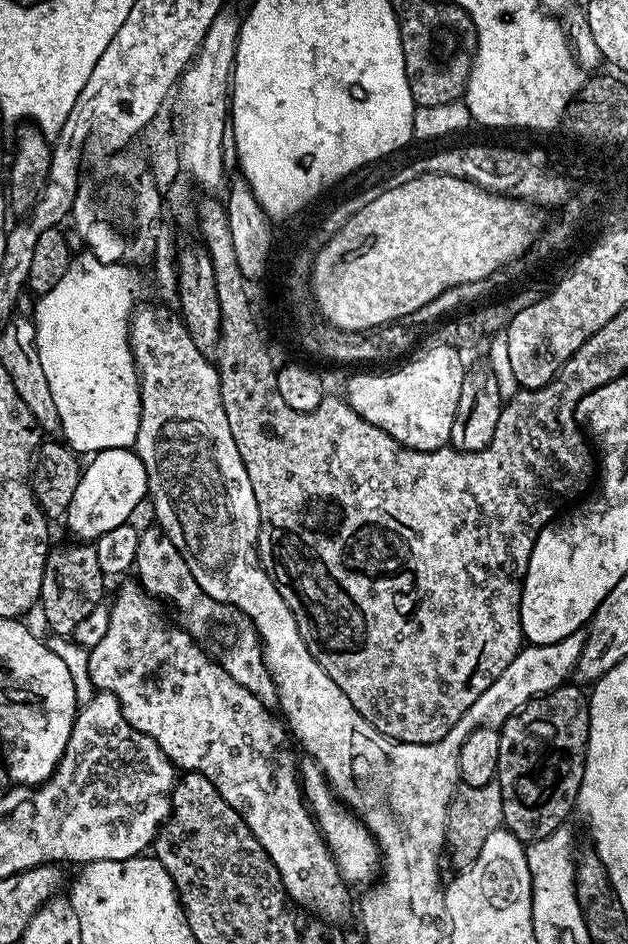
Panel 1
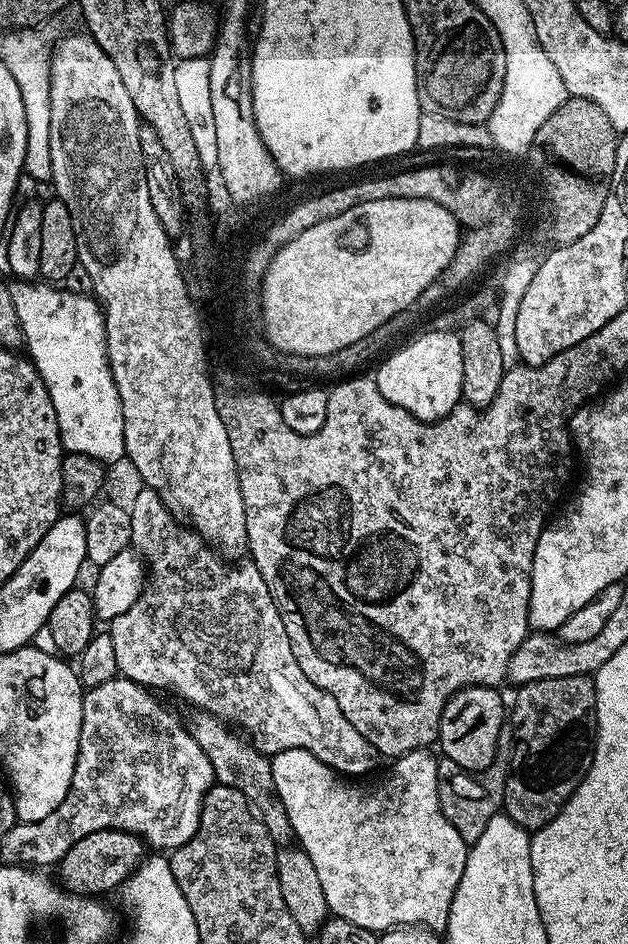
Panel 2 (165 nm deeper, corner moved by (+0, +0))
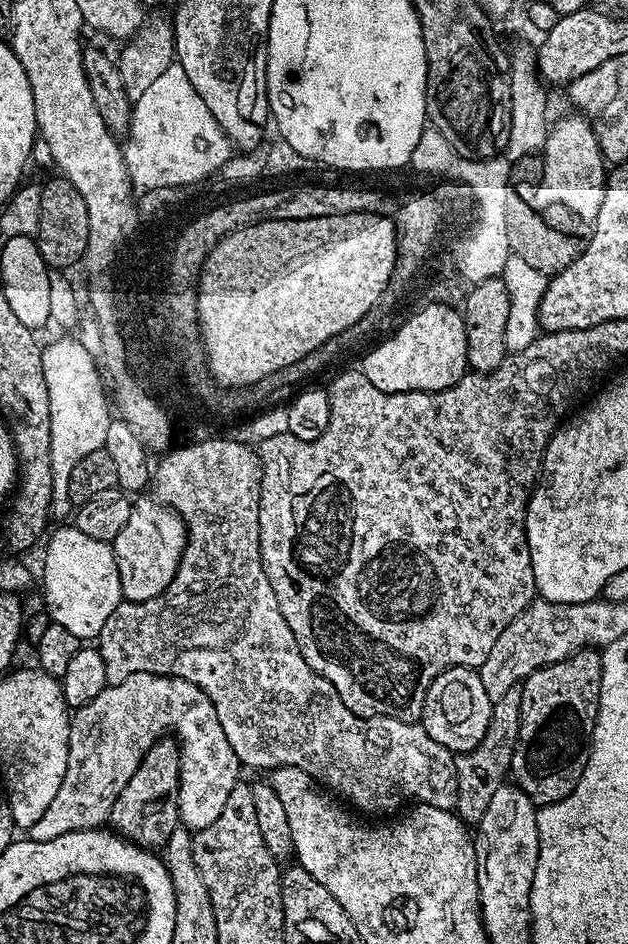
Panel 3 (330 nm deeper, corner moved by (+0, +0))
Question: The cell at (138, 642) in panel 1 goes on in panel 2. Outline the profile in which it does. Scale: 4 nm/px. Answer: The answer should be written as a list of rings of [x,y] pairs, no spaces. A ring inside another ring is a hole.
[[[207,714],[197,715],[196,721],[191,721],[192,737],[202,746],[206,758],[210,758],[212,775],[226,786],[234,786],[248,799],[248,803],[264,821],[266,830],[277,842],[288,842],[293,839],[292,827],[286,818],[286,810],[276,798],[276,787],[272,781],[272,761],[265,753],[253,748],[247,739],[235,736],[235,731],[226,727],[225,721]],[[225,728],[225,729],[224,729]],[[232,731],[232,732],[227,732]],[[284,840],[284,841],[283,841]]]

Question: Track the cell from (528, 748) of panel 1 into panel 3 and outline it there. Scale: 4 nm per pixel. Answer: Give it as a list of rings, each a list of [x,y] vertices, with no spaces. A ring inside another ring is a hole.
[[[584,648],[562,662],[534,670],[519,685],[522,722],[512,755],[511,779],[537,806],[566,798],[578,786],[592,748],[602,690],[601,653]]]

